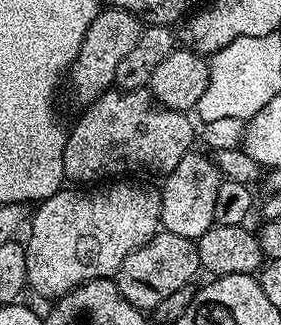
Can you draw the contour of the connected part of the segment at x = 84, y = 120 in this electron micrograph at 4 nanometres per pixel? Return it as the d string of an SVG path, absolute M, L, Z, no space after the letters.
M109 89L81 111L84 112L77 117L76 124L70 127L64 141L64 178L71 182L73 179L76 182L73 184L76 185L96 185L113 177L169 175L174 165L178 165L178 161L182 161L182 157L193 150L192 138L195 135L197 138L198 135L197 128L196 131L192 128L193 120L185 112L163 107L161 103L156 102L151 90L148 89L139 91Z

